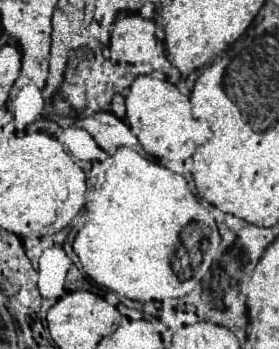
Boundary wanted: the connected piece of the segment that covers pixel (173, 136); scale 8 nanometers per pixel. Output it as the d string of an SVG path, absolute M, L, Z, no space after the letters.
M137 75L127 93L127 121L135 131L143 149L157 159L185 161L199 145L213 137L213 131L205 119L195 119L191 113L189 97L179 93L179 89L155 75Z

